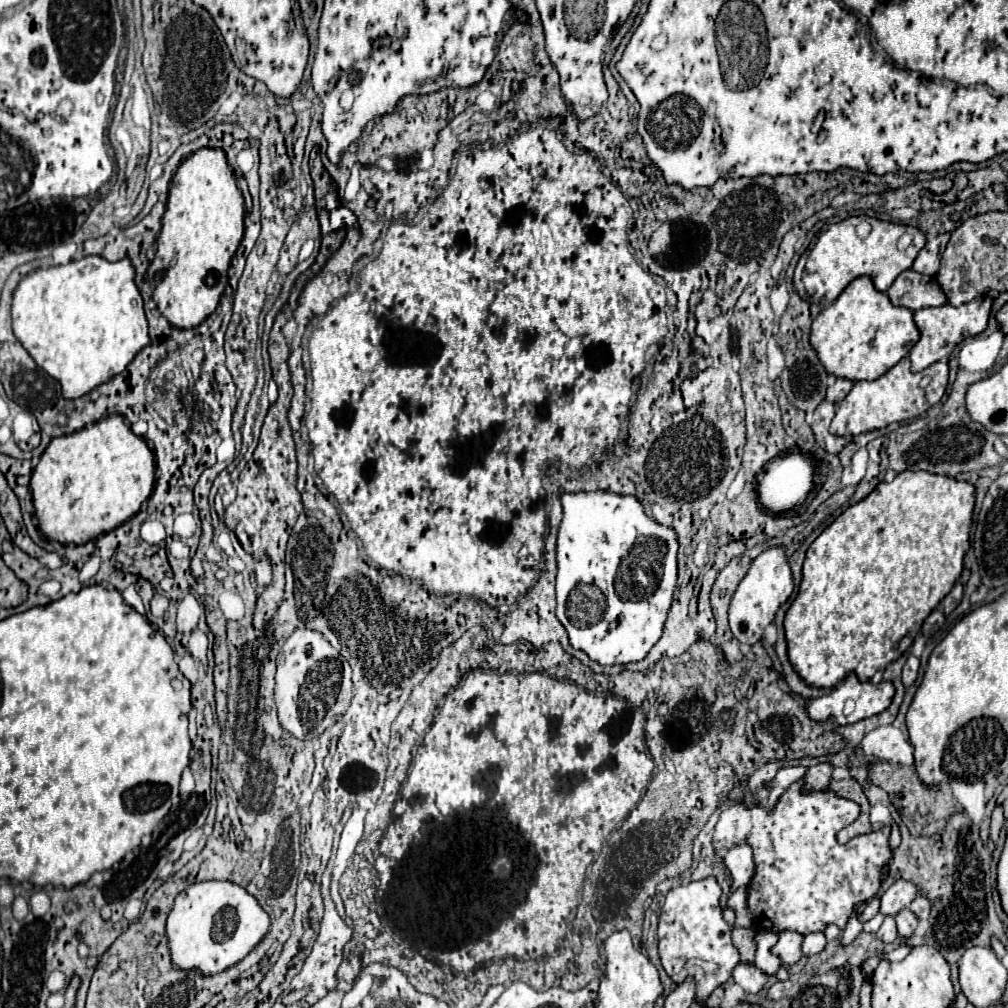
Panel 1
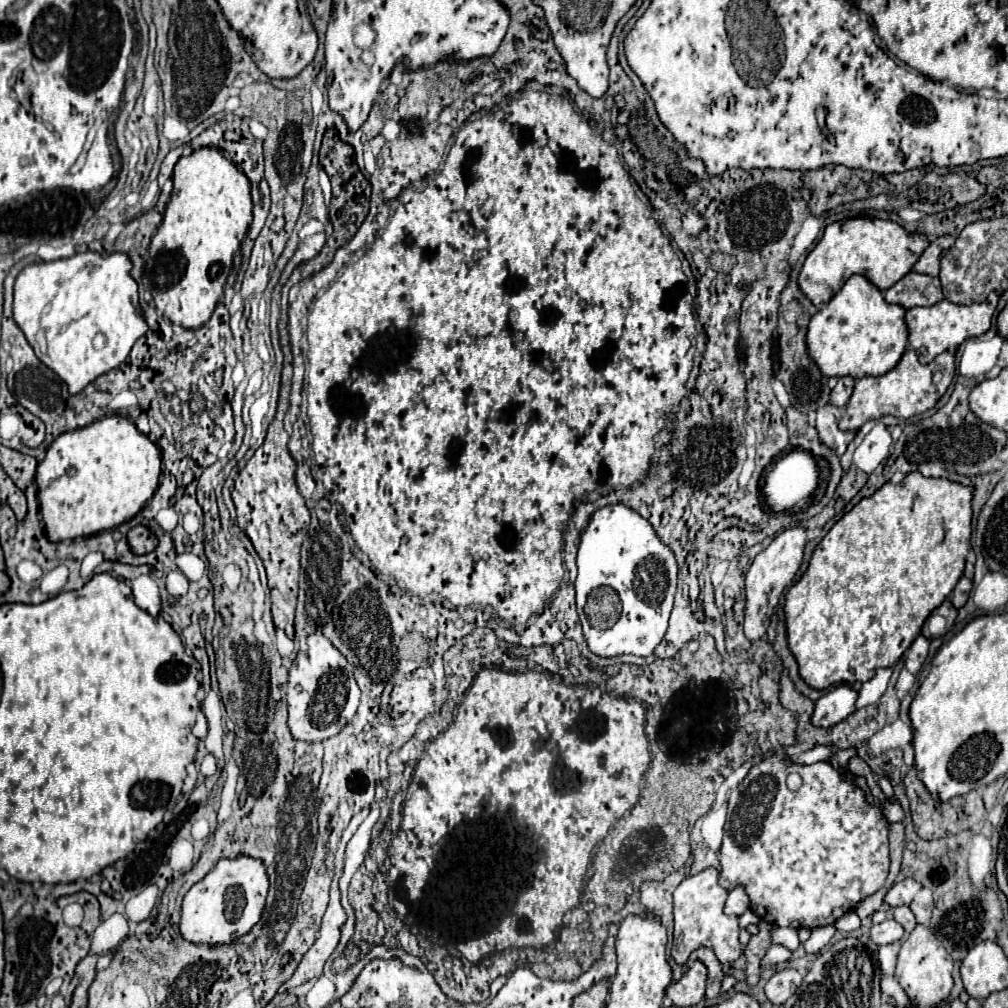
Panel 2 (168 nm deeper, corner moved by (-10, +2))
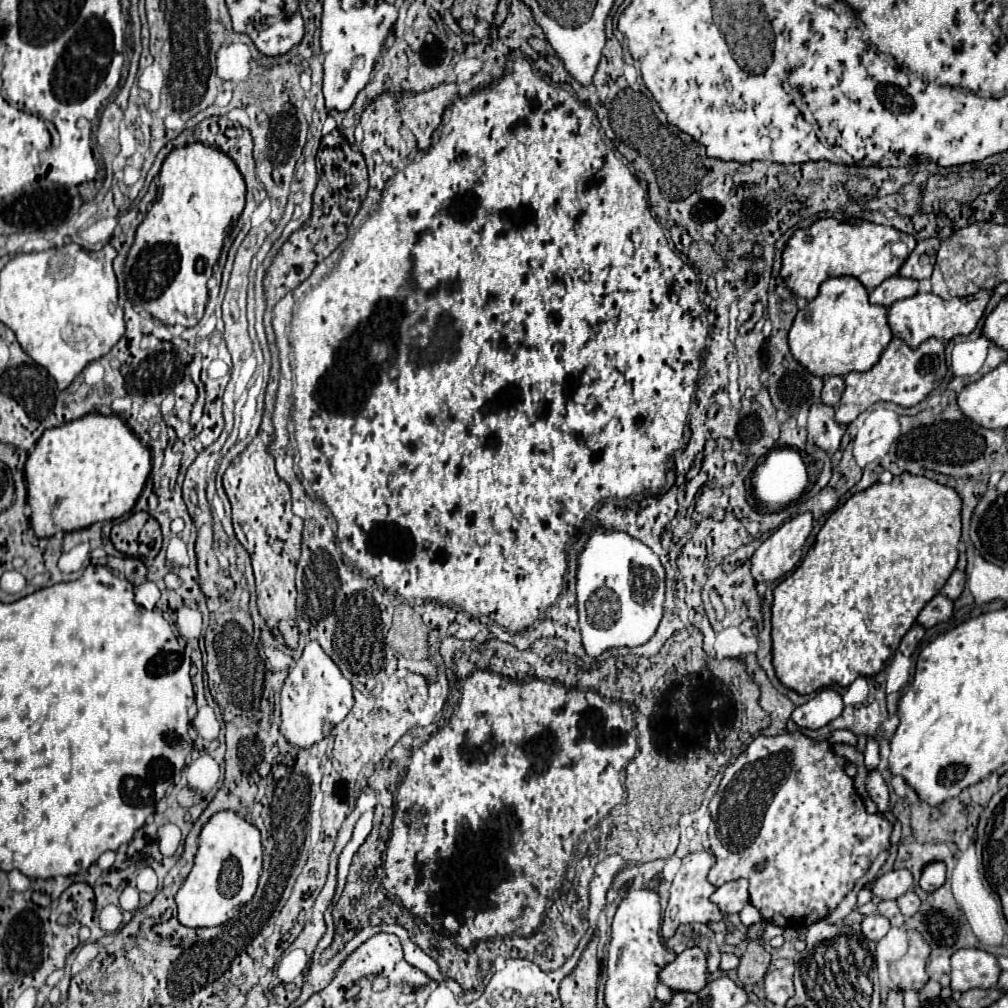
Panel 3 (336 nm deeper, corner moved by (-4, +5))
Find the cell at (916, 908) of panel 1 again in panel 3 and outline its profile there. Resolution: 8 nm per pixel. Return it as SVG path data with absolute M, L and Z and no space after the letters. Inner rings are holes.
M906 892L906 894L900 896L896 902L898 902L898 906L900 906L900 910L902 910L902 914L904 914L906 918L914 916L914 912L918 912L918 908L920 908L920 898L918 898L914 892Z

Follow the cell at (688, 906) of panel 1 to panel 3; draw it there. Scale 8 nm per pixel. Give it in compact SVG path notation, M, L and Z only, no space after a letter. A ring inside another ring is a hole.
M704 850L704 852L696 852L696 854L688 854L682 860L680 870L676 872L674 880L672 880L672 888L670 888L670 900L664 912L664 922L662 922L662 938L670 940L676 932L676 928L680 924L708 924L708 922L720 922L724 920L722 910L710 902L710 896L714 894L714 886L708 882L708 870L712 868L714 856Z

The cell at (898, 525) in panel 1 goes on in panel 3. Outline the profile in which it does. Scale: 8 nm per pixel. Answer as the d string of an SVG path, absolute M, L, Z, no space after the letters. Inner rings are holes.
M904 472L890 484L878 482L854 494L830 514L802 564L774 588L772 662L786 688L812 694L832 684L850 686L858 676L874 676L884 668L920 610L942 590L956 568L960 508L962 498L954 488Z

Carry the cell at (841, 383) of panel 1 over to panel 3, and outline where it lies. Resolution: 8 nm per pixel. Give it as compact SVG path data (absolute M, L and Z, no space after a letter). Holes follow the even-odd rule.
M828 376L824 378L822 388L822 402L828 406L838 406L844 392L844 378L842 376Z

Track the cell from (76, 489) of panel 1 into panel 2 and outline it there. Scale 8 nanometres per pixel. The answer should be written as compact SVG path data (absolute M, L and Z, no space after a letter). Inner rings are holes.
M110 415L58 435L36 469L38 501L48 541L88 537L130 521L154 495L160 471L160 449L128 417Z

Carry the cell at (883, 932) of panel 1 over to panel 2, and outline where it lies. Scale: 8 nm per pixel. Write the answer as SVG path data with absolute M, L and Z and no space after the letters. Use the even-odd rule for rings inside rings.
M886 919L878 925L872 925L870 929L870 939L876 945L888 945L888 943L900 941L902 937L904 937L904 929L894 919Z

